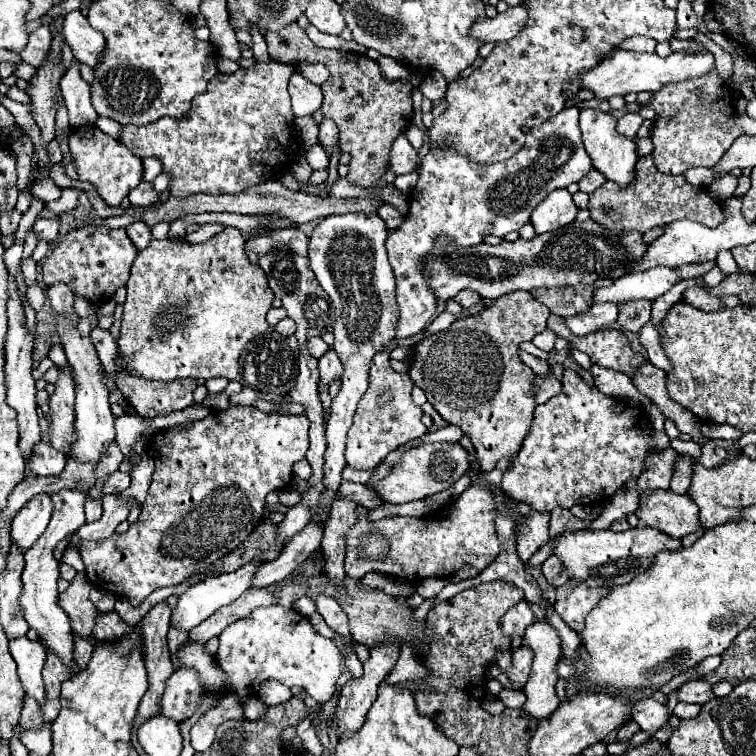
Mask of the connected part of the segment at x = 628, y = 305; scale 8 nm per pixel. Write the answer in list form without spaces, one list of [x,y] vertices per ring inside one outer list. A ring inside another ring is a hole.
[[[650,300],[622,302],[618,304],[618,324],[624,330],[638,332],[650,320]]]

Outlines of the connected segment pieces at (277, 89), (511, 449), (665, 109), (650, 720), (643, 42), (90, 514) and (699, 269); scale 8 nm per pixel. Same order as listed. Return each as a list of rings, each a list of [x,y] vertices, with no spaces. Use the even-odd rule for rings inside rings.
[[[282,62],[240,68],[234,74],[218,74],[210,80],[208,90],[192,100],[190,112],[182,120],[162,118],[148,126],[122,126],[122,140],[140,158],[154,156],[162,160],[164,172],[172,176],[170,194],[184,198],[190,194],[236,194],[248,186],[260,184],[262,176],[276,178],[284,174],[298,154],[298,140],[294,132],[294,116],[290,110],[288,80],[294,66]]]
[[[510,292],[506,296],[500,296],[492,306],[484,308],[480,314],[452,322],[448,330],[428,336],[414,348],[414,354],[410,358],[412,382],[426,392],[428,402],[448,424],[462,428],[470,436],[476,448],[478,464],[484,472],[494,470],[494,466],[502,458],[514,458],[532,428],[536,406],[532,394],[534,372],[518,358],[518,346],[524,340],[532,340],[538,332],[544,332],[548,316],[550,310],[542,302],[538,302],[530,292]]]
[[[714,68],[704,76],[672,82],[654,92],[648,106],[656,112],[652,126],[652,156],[656,168],[664,174],[682,174],[694,166],[712,168],[732,146],[732,142],[744,134],[744,130],[736,124],[738,116],[734,110],[734,100],[734,90]]]
[[[640,698],[632,704],[632,720],[646,732],[656,732],[668,722],[670,712],[664,704],[656,702],[654,698]]]
[[[632,36],[632,38],[624,40],[620,48],[632,50],[632,52],[654,52],[656,44],[658,44],[658,42],[652,40],[652,38],[646,38],[646,36]]]
[[[92,498],[86,500],[84,510],[86,510],[86,520],[88,522],[94,522],[94,520],[98,520],[102,516],[102,504],[96,502],[96,500],[92,500]]]
[[[706,262],[706,264],[684,264],[684,266],[678,266],[678,268],[676,268],[676,272],[678,272],[678,278],[688,280],[688,278],[704,276],[710,268],[714,268],[714,264],[712,264],[712,262]]]

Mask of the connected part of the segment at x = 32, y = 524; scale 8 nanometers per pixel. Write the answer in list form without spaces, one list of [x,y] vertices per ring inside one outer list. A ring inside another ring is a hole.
[[[46,494],[34,496],[12,520],[12,532],[10,532],[12,544],[18,546],[20,552],[26,552],[28,548],[32,548],[32,544],[46,530],[50,514],[52,514],[50,496]]]

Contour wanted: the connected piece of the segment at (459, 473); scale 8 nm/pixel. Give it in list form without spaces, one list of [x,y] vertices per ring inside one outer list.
[[[438,442],[438,444],[422,444],[418,448],[408,450],[400,462],[374,484],[374,492],[388,504],[406,504],[414,500],[424,500],[430,494],[448,490],[456,480],[460,480],[468,470],[468,454],[460,444]]]

